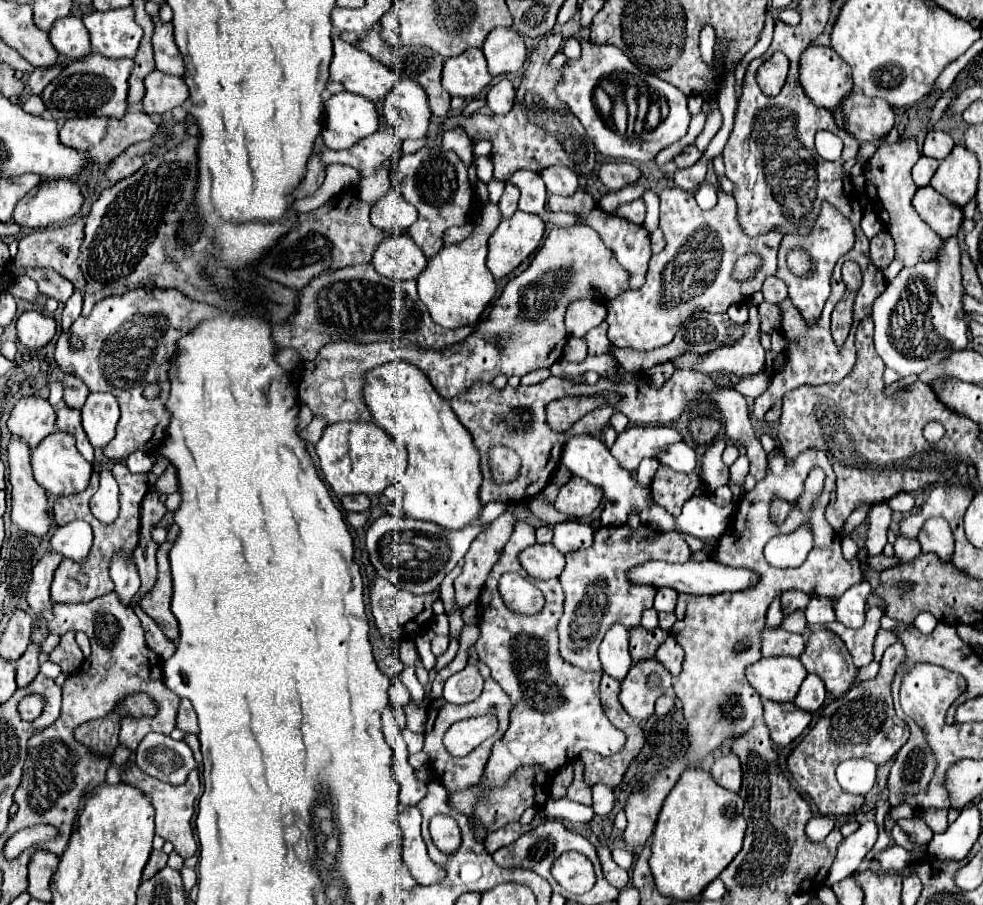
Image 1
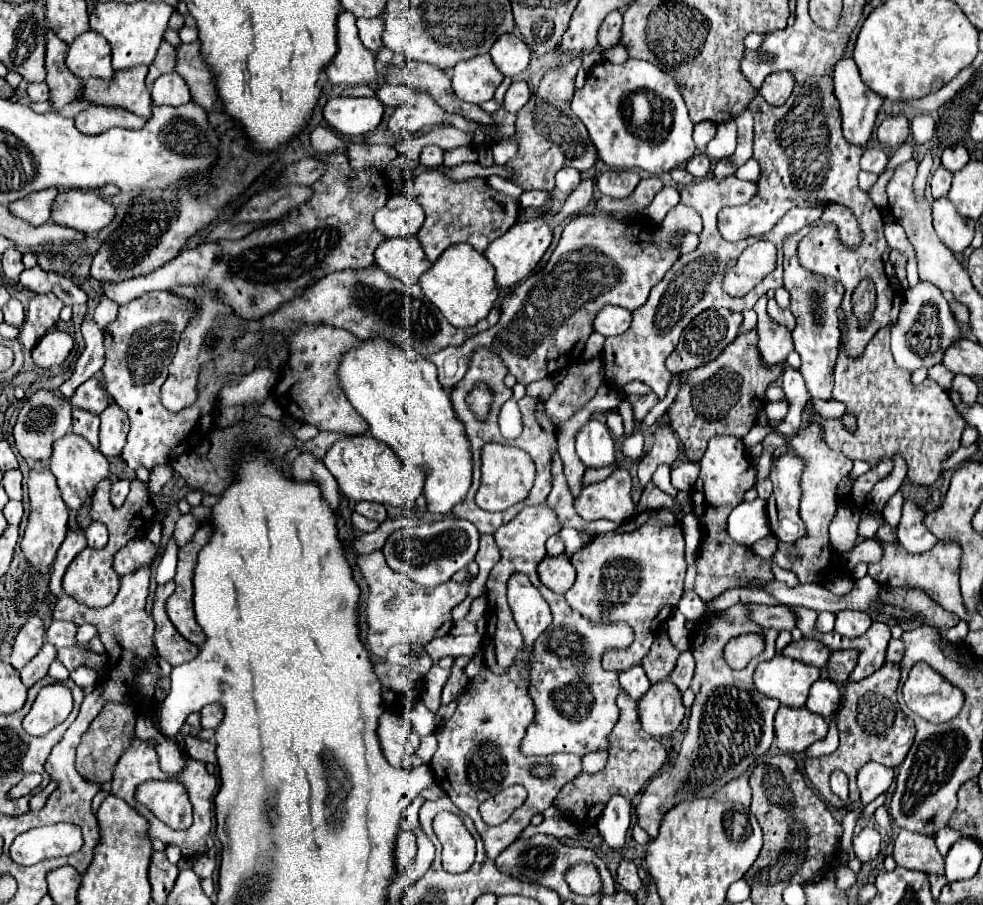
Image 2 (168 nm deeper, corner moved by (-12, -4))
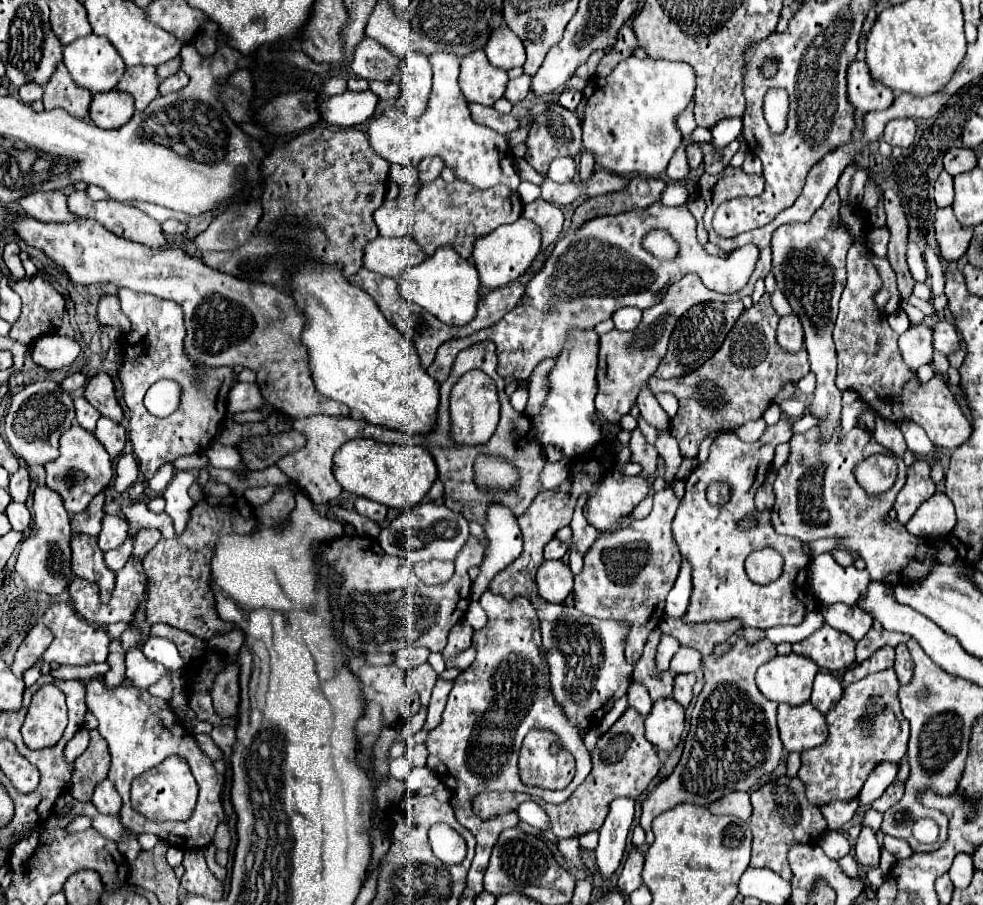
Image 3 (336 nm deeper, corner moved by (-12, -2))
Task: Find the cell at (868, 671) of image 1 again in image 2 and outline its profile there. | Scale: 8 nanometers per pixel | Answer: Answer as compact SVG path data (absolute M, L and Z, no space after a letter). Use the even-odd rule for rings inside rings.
M838 711L830 717L830 729L828 729L826 737L820 739L820 741L816 741L816 743L806 751L808 757L822 757L822 755L832 753L832 751L838 747L838 727L836 727L836 717L838 717Z

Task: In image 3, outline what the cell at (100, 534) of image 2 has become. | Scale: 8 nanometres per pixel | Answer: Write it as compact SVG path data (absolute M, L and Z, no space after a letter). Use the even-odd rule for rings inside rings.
M106 515L102 521L102 531L98 535L98 543L102 551L120 547L130 537L130 525L124 517L118 515Z

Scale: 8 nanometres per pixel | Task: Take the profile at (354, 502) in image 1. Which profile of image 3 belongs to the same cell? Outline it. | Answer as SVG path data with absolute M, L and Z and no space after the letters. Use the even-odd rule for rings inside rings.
M358 497L358 499L354 501L354 505L356 505L356 511L358 511L360 515L364 515L364 517L368 517L368 519L372 519L372 521L384 521L384 519L386 519L388 507L382 505L382 503L376 503L376 501L366 499L366 497Z

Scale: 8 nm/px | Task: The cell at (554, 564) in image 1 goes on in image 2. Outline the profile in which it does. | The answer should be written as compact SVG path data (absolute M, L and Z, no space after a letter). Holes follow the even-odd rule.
M562 553L558 557L546 555L538 563L538 575L540 575L542 585L546 585L548 589L552 589L556 593L566 593L576 579L576 571L566 553Z

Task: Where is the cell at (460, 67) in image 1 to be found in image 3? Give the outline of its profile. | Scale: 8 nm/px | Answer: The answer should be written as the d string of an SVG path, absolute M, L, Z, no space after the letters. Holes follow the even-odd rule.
M482 49L472 51L462 59L460 89L470 103L492 107L500 97L504 97L506 83L508 83L506 71L492 67Z

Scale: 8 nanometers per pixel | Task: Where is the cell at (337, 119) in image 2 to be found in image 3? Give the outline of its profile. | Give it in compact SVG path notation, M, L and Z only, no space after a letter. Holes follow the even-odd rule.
M368 89L360 93L346 91L342 95L326 97L320 103L320 115L324 121L336 127L354 127L366 123L376 109L378 97Z

